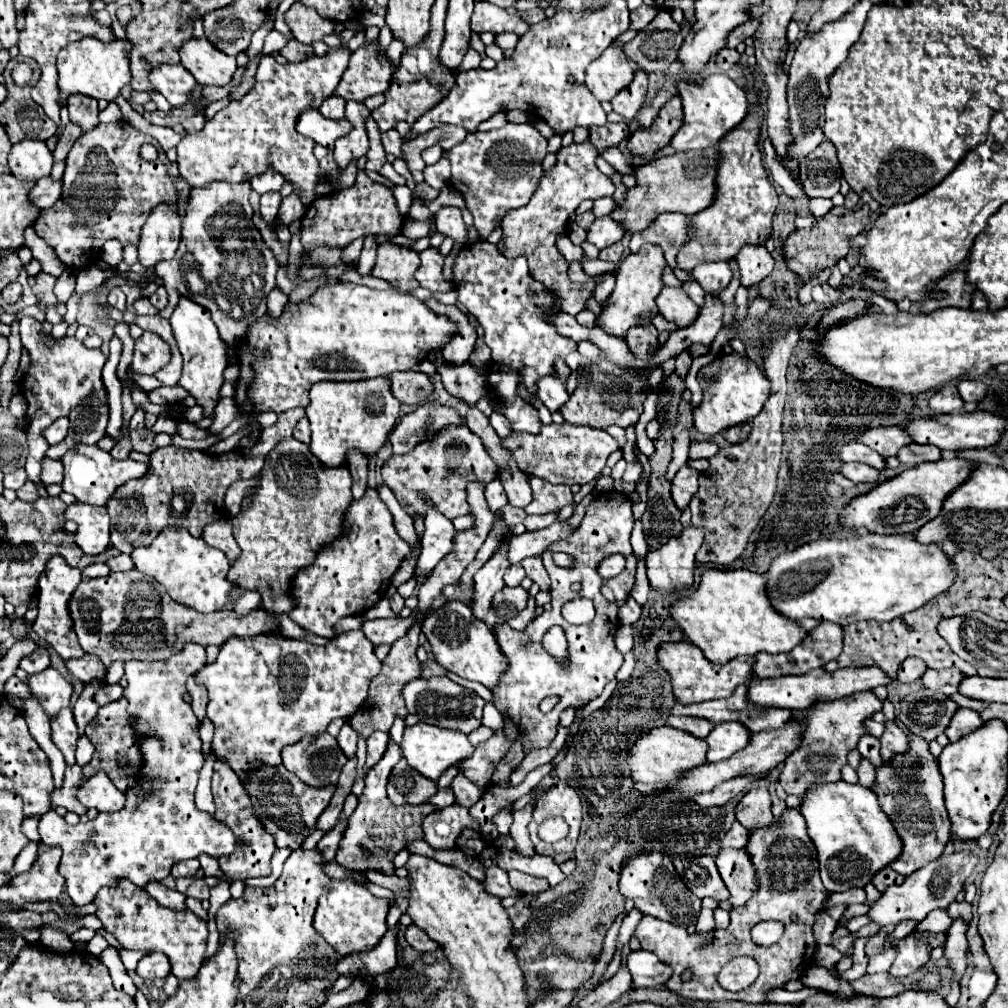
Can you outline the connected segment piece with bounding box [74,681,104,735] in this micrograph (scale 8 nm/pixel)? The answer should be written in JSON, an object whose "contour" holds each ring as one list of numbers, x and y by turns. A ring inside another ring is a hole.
{"contour":[[92,681,92,685,84,685,76,705,74,705,74,719,76,719,76,725,78,725,78,731,80,735,84,733,84,727,92,721,92,717,96,717,96,711,98,711,98,703,94,701,94,693,104,687,102,681]]}

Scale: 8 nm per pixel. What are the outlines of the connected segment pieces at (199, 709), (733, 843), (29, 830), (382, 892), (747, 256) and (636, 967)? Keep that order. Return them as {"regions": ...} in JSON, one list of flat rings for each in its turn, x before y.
{"regions":[[[192,675,188,679,188,691,192,695,192,709,196,711,198,719,202,719,206,715,206,705,208,705,208,693,204,693,204,687,200,683,196,683,196,677]],[[734,821,730,831,724,835,724,839,720,843,720,849,726,849,726,847,734,847,734,849,744,847,746,841,748,841,748,833,750,831,746,831,742,825,738,825,738,821]],[[26,817,24,823,22,823,22,831,30,839,40,839,40,835,38,835,38,821,40,821,40,817]],[[363,882,362,886,365,887,368,891,370,891,374,896,388,899,390,906,393,904,394,894,392,891,380,887,378,885,374,885,370,882]],[[744,245,736,255,736,261,740,265,740,279,744,287,760,283,774,267,774,259,764,245]],[[644,949,632,951,628,955,626,966,636,987,662,987,672,975,672,969,668,965]]]}

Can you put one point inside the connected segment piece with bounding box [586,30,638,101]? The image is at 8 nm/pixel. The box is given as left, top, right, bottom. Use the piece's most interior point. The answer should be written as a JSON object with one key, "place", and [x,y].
{"place":[606,75]}

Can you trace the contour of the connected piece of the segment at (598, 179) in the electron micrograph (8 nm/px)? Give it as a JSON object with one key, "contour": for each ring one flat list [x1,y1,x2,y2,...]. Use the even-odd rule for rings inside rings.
{"contour":[[590,141,562,147,556,153,556,157,558,157,556,167,540,179,540,185,536,187,536,193,530,197,528,205,520,209,512,209,510,213,504,215,502,239,498,241,498,247,508,257,524,255,528,259,532,277,536,277,536,281,540,281,544,287,556,293,556,303,560,305,560,311,576,315,584,309,586,299,594,293,594,281,582,285,572,283,566,275,568,261,558,253,554,241,558,233,566,233,568,217,582,201,596,199,596,197,610,197,614,193,614,185,604,173,598,171,594,163,598,157,598,149]]}

